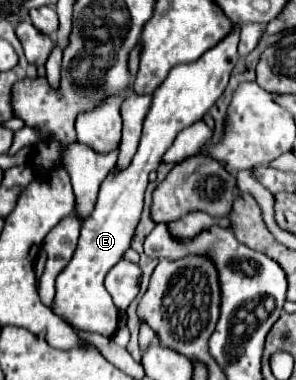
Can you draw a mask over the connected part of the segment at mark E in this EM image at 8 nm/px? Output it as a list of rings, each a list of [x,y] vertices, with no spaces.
[[[236,25],[234,33],[222,39],[210,51],[206,51],[198,61],[176,65],[170,71],[166,81],[152,95],[152,107],[144,119],[138,151],[134,153],[130,165],[126,169],[114,167],[102,181],[94,211],[82,219],[76,251],[66,269],[62,269],[56,277],[56,295],[52,301],[52,311],[64,321],[68,321],[74,329],[100,333],[104,337],[112,337],[116,333],[120,311],[116,309],[110,293],[104,287],[104,277],[130,247],[134,229],[140,221],[150,171],[158,169],[158,165],[162,163],[162,155],[174,143],[176,135],[192,123],[200,121],[206,115],[206,111],[216,103],[216,99],[224,93],[230,79],[230,71],[238,61],[238,37],[240,25]]]

